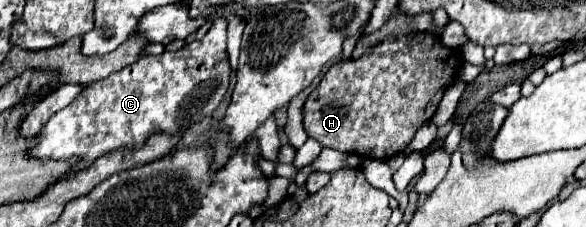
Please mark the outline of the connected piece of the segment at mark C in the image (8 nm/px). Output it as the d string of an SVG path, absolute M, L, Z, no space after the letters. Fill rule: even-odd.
M217 16L209 32L175 52L159 56L143 56L137 62L89 84L69 106L59 110L41 132L33 138L33 146L25 150L33 160L69 160L79 158L61 180L87 170L97 158L127 148L131 152L161 132L179 136L193 124L211 116L223 102L231 84L231 62L227 54L227 20Z

